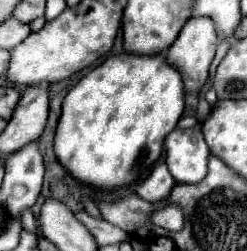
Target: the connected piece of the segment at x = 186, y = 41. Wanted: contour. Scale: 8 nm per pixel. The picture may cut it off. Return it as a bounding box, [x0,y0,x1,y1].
[166,18,216,92]

